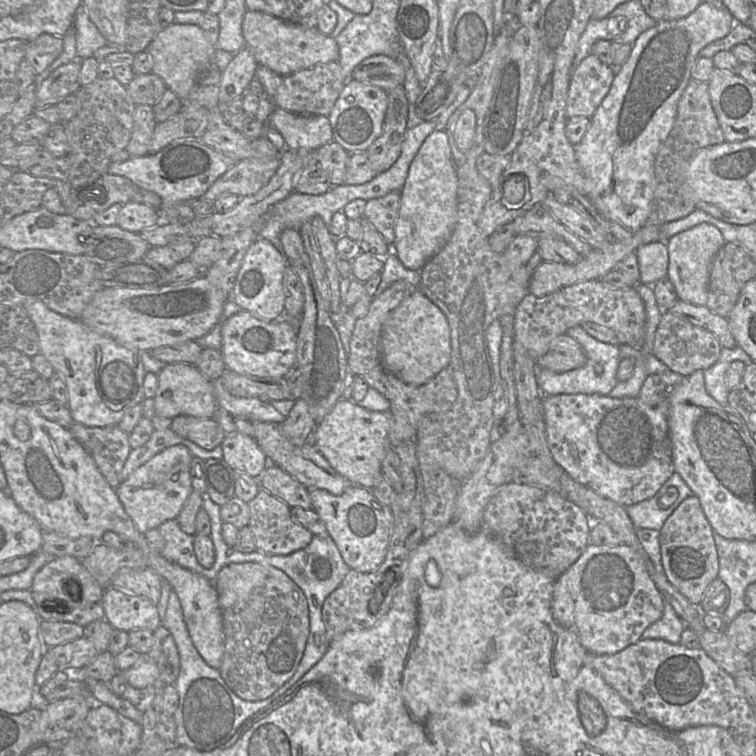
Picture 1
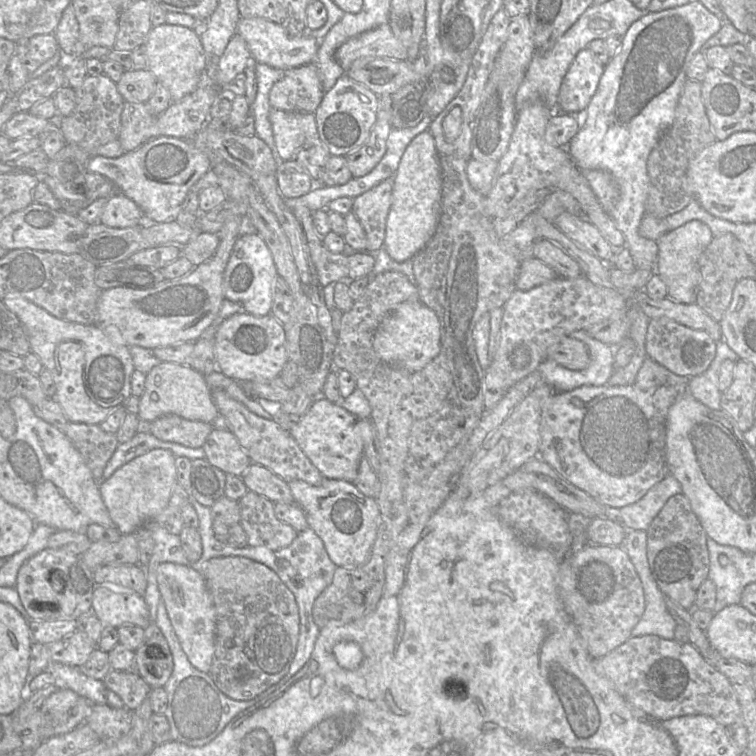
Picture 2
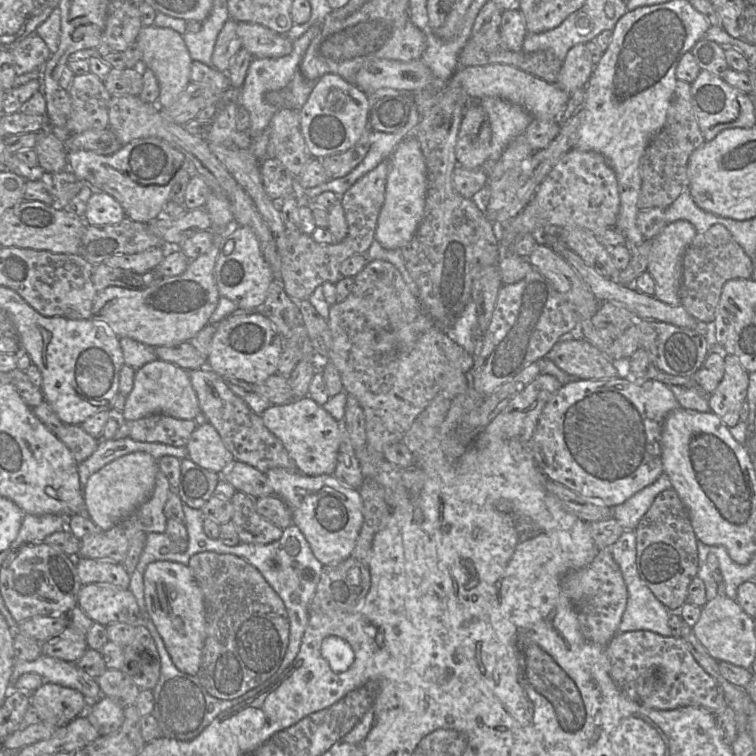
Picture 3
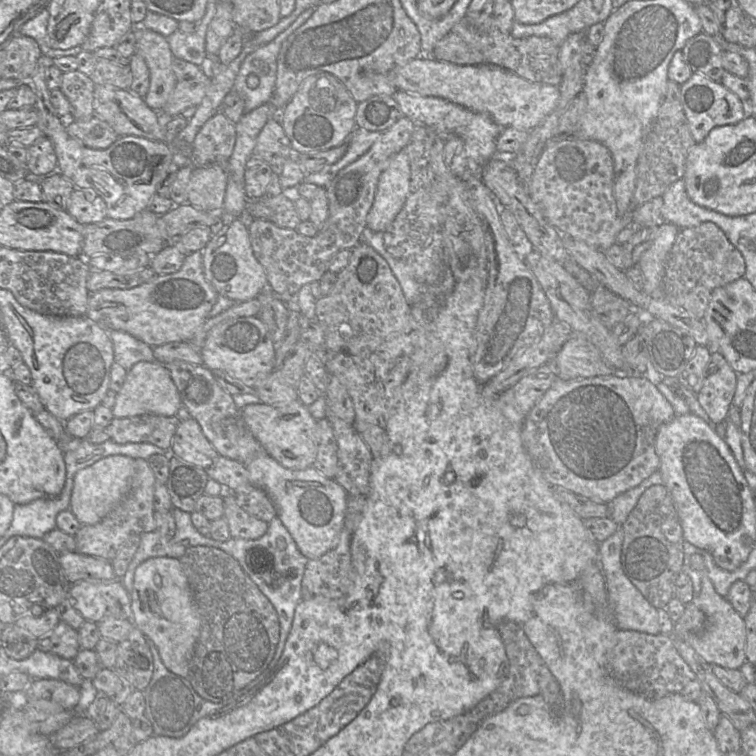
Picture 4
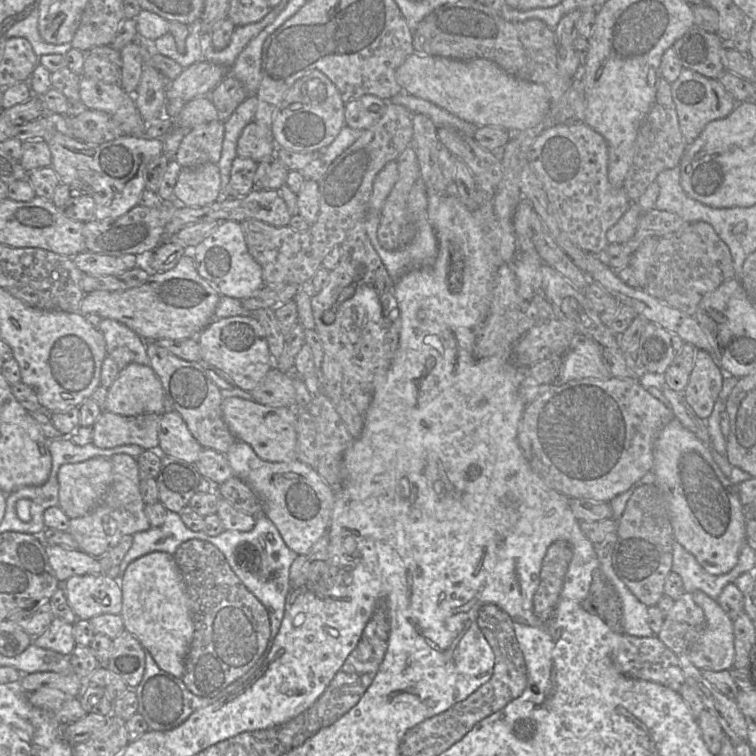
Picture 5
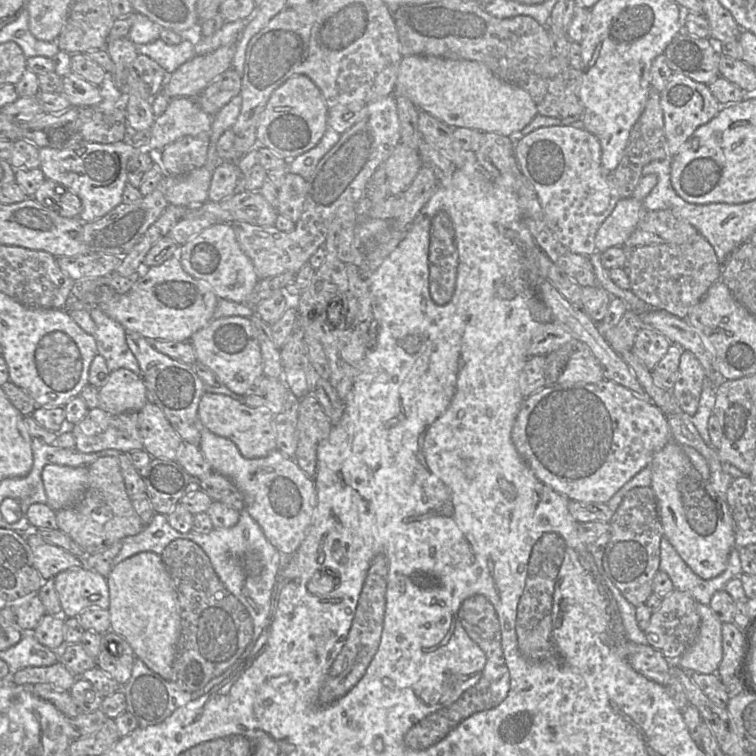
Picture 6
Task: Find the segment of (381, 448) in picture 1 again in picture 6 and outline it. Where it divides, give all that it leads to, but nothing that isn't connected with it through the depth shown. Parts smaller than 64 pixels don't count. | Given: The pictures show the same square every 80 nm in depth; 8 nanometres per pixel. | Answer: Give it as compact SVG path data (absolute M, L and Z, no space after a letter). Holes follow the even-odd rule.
M209 392L200 400L198 416L204 429L230 439L246 458L265 457L277 450L275 414L266 407L250 407L224 394Z

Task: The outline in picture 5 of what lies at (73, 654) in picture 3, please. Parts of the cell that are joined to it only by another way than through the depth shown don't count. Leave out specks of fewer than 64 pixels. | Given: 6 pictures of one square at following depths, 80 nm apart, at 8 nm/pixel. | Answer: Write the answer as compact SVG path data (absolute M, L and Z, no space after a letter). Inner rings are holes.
M57 617L43 633L32 638L33 643L38 647L50 649L65 656L69 656L76 646L72 624Z

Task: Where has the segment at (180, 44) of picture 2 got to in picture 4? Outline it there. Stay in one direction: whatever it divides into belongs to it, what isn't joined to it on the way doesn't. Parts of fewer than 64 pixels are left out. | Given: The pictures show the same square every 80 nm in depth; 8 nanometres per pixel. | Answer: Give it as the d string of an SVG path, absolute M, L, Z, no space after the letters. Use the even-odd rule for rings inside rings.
M135 26L134 33L137 53L149 69L150 86L143 99L151 109L162 113L178 82L172 70L175 57L165 36L143 26Z

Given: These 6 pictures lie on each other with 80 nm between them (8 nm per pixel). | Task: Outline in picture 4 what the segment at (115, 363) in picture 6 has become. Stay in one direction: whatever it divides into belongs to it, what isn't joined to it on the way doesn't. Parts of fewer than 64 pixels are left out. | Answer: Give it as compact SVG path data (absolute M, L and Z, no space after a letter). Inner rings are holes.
M108 330L113 343L114 360L129 370L138 362L155 360L153 347L134 336L119 330Z

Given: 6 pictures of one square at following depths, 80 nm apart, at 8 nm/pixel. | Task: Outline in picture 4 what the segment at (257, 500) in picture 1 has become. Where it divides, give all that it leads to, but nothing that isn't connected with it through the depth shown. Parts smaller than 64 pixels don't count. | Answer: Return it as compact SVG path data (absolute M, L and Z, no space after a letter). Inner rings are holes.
M230 494L224 499L224 517L233 538L255 540L268 530L268 523L245 512Z

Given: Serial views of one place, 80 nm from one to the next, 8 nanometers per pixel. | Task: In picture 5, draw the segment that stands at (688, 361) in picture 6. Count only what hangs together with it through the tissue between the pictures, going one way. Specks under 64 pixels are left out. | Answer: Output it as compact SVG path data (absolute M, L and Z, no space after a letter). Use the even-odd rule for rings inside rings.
M702 350L695 353L694 366L682 394L697 416L707 419L712 414L725 378L711 354Z

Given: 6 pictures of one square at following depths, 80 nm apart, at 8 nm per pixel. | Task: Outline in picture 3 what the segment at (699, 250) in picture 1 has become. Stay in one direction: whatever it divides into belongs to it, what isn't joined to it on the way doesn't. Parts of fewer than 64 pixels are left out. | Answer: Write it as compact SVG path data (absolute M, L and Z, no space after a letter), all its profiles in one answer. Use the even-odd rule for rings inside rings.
M688 221L668 224L651 241L647 272L655 281L653 296L672 305L680 305L682 258L698 231Z

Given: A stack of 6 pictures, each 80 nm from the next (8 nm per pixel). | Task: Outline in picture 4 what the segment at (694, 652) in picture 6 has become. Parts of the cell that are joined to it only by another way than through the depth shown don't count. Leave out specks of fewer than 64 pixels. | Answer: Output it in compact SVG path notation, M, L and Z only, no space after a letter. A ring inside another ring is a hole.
M698 570L701 574L701 590L694 596L693 602L705 615L703 628L690 635L689 644L698 655L709 664L729 669L739 669L745 662L746 633L745 623L725 597L720 596L714 589L706 570Z

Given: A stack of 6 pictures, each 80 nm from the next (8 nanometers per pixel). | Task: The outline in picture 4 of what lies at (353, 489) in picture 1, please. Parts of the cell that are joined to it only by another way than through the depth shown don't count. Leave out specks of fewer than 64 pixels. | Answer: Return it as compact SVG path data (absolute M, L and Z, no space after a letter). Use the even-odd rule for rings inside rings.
M269 455L257 456L245 466L250 482L270 498L277 518L305 557L317 559L336 546L349 502L348 494L336 481L312 467L304 470L284 467Z

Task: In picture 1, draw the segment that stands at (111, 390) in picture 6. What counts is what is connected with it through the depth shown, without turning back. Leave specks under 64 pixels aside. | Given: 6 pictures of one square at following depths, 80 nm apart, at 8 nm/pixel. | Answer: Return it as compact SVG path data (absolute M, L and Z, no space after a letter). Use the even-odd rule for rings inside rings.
M165 364L157 374L158 385L153 401L154 415L164 418L177 416L214 417L218 408L211 381L208 381L193 364Z

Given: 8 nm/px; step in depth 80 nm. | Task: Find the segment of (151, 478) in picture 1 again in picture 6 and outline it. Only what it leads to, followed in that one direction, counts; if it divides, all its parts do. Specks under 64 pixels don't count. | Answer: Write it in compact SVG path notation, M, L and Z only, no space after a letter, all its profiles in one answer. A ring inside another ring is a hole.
M49 464L41 472L47 502L53 510L72 507L84 496L89 482L88 466Z

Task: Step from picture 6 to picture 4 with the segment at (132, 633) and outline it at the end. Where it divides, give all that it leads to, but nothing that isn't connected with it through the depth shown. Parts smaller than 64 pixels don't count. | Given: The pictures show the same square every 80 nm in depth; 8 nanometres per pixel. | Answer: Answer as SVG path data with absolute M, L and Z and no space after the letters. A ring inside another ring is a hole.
M149 558L135 570L131 621L152 642L168 670L188 678L190 662L200 634L200 617L192 589L178 559Z

